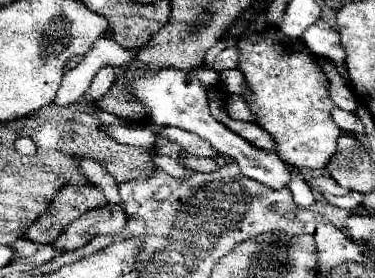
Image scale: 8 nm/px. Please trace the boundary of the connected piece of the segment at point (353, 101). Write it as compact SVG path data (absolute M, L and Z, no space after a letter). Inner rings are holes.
M321 60L321 68L323 68L323 72L325 72L327 78L329 78L333 102L343 110L354 112L358 104L355 94L353 94L353 90L351 90L351 86L335 72L335 68L333 68L329 62Z

